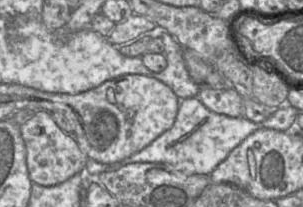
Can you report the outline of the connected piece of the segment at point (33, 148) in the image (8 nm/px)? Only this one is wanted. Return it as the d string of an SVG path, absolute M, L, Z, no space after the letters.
M39 110L20 126L26 148L26 164L33 184L50 187L65 182L76 174L84 174L88 158L79 148L74 137L64 133L54 122L51 113Z

